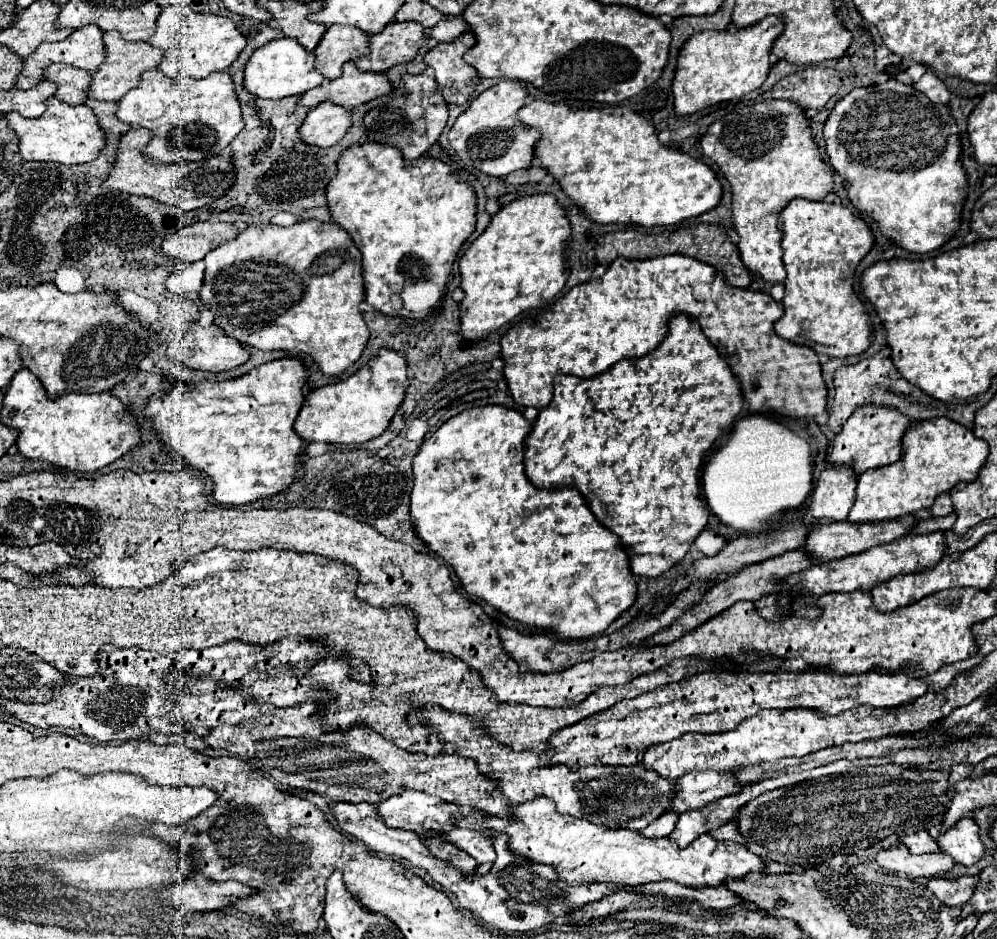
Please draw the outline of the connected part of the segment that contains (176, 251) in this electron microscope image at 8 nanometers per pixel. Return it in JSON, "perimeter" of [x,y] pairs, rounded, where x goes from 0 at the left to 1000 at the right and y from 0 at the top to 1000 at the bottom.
{"perimeter":[[[199,236],[187,241],[162,258],[162,268],[187,279],[203,277],[211,266],[237,253],[237,241],[229,236]]]}

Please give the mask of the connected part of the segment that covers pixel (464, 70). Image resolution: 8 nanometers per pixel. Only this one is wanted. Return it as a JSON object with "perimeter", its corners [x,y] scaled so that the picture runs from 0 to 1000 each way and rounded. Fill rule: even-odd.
{"perimeter":[[[467,30],[453,45],[439,45],[425,60],[425,66],[435,72],[437,85],[441,89],[441,100],[447,104],[449,111],[467,111],[481,87],[481,81],[463,62],[465,55],[471,53],[475,47],[475,36]]]}

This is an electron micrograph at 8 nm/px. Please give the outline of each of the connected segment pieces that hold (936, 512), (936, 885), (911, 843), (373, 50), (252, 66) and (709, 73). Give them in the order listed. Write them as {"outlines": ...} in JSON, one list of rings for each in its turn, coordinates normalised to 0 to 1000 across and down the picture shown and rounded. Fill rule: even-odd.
{"outlines":[[[[947,524],[947,526],[943,526],[941,530],[939,530],[939,535],[931,541],[933,543],[933,547],[935,550],[951,550],[951,547],[955,547],[955,532],[953,532],[953,526],[951,524]]],[[[963,933],[963,935],[935,935],[931,937],[931,946],[949,963],[949,965],[965,965],[977,952],[981,944],[981,933]]],[[[923,884],[917,886],[913,890],[909,890],[909,901],[915,909],[929,909],[929,907],[941,907],[941,899],[939,895],[931,888],[931,884]]],[[[395,23],[385,34],[371,38],[371,58],[357,64],[363,77],[387,77],[397,68],[409,68],[417,62],[427,43],[419,23]]],[[[295,40],[273,43],[271,47],[259,51],[247,68],[245,92],[249,98],[261,104],[287,104],[301,102],[325,87],[325,81],[315,72],[315,55],[309,55]]],[[[770,17],[756,28],[740,34],[702,34],[696,36],[680,60],[680,72],[674,87],[678,121],[702,119],[720,109],[736,106],[762,94],[772,77],[772,55],[776,43],[786,34],[786,23]]]]}

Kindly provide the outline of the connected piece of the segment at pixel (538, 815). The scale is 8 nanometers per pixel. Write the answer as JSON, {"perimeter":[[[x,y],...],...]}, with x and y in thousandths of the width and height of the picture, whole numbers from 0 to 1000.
{"perimeter":[[[544,848],[512,860],[512,871],[497,871],[475,863],[473,867],[461,871],[457,880],[479,884],[489,892],[493,892],[493,888],[485,882],[485,878],[497,886],[510,888],[514,907],[522,907],[536,918],[556,922],[562,935],[570,941],[614,939],[622,944],[642,944],[648,939],[674,937],[694,946],[708,946],[726,941],[728,933],[740,937],[752,929],[766,929],[766,914],[754,909],[742,899],[720,897],[712,888],[704,888],[688,903],[680,903],[680,899],[676,899],[672,892],[652,895],[636,884],[614,884],[584,871],[562,867],[558,865],[556,854]]]}

